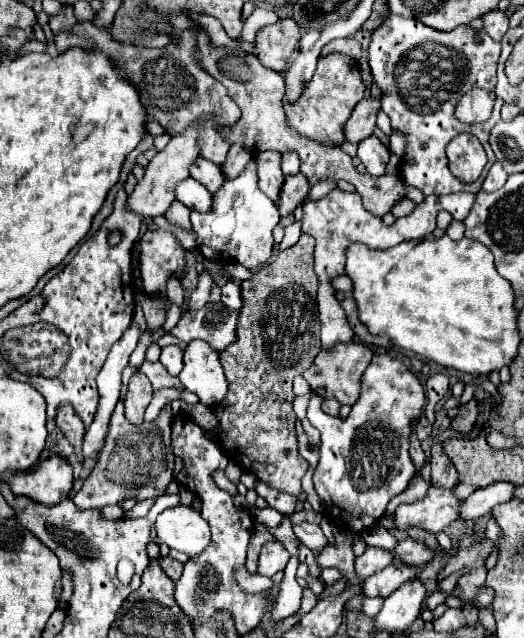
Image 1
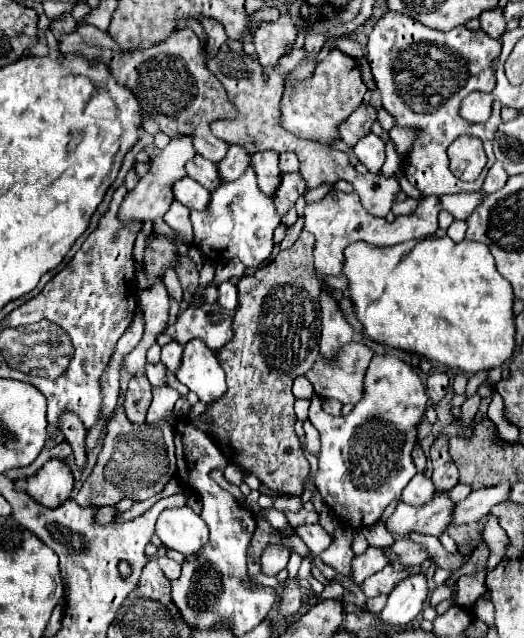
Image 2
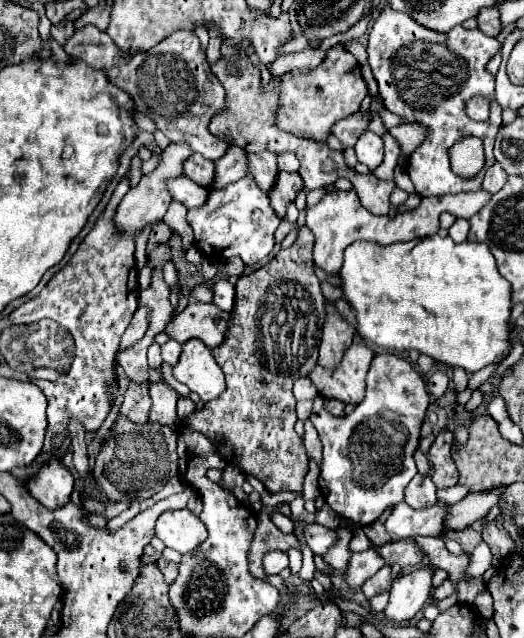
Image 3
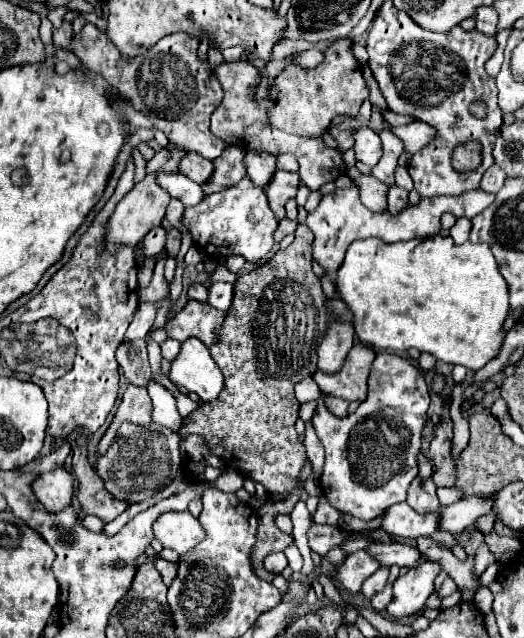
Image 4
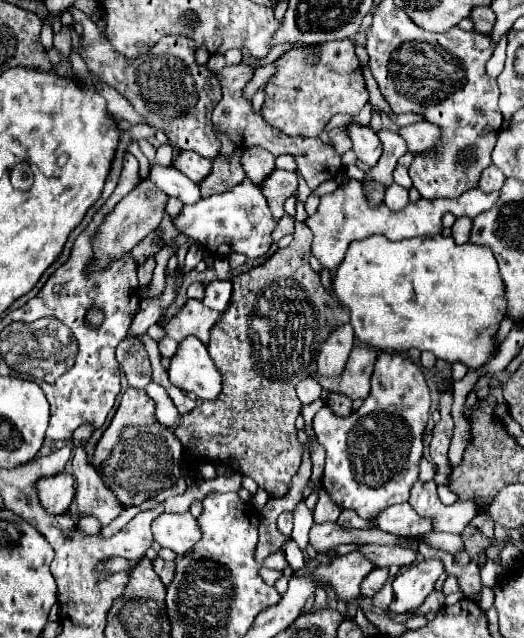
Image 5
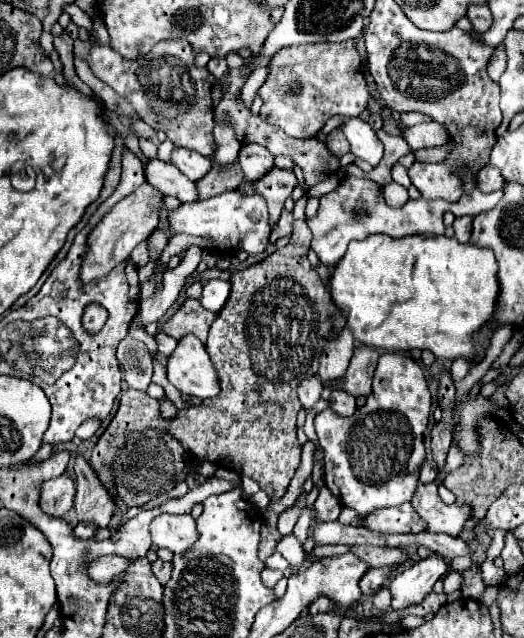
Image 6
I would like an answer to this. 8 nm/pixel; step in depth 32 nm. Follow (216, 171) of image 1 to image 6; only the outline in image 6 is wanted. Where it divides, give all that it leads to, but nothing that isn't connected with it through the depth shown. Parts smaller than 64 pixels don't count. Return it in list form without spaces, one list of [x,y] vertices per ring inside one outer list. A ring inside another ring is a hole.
[[[174,148],[172,160],[170,160],[180,172],[184,172],[192,182],[200,180],[210,168],[212,162],[208,156],[202,156],[190,148]]]

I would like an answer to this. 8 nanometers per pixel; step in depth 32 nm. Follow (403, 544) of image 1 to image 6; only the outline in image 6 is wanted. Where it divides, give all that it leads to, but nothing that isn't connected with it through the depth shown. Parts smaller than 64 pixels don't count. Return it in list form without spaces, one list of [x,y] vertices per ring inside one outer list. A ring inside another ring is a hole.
[[[352,546],[350,552],[370,566],[392,566],[408,560],[408,554],[398,548],[376,548],[376,546]]]

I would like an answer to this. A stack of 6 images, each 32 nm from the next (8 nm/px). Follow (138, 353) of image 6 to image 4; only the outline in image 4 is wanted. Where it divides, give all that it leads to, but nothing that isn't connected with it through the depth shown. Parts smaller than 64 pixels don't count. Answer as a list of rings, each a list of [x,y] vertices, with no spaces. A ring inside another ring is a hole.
[[[146,336],[144,340],[122,342],[116,352],[116,358],[118,358],[118,364],[124,372],[124,376],[134,386],[146,386],[152,380],[150,362],[148,362],[148,354],[146,354],[148,338],[150,336]]]

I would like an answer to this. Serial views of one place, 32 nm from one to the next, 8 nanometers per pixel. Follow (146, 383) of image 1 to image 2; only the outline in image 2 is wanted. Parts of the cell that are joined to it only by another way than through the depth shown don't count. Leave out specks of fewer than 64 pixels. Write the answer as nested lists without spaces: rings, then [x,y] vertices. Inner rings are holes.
[[[132,378],[124,396],[124,412],[130,422],[144,424],[150,408],[150,382],[148,378]]]

